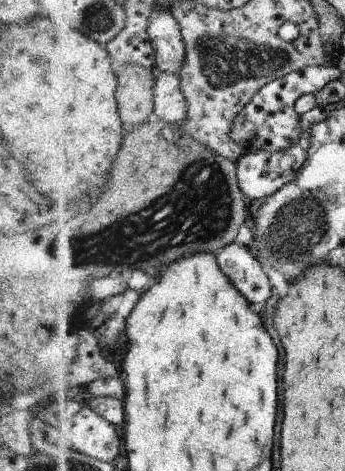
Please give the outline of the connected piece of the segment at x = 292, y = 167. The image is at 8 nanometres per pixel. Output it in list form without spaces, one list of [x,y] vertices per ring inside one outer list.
[[[318,108],[311,109],[301,115],[303,126],[303,138],[301,142],[297,142],[293,148],[285,150],[285,152],[256,152],[246,153],[238,160],[238,174],[240,175],[241,188],[247,197],[253,200],[261,200],[261,198],[271,198],[273,194],[277,194],[278,190],[285,188],[287,184],[295,182],[299,178],[305,160],[307,160],[307,149],[309,148],[309,140],[311,140],[311,126],[325,120],[327,116]]]

